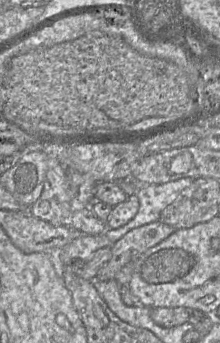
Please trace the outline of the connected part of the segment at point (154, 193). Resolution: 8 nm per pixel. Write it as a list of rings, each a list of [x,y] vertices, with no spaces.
[[[186,177],[163,184],[149,184],[139,187],[136,195],[139,199],[139,209],[133,219],[117,228],[107,228],[103,235],[109,238],[109,246],[115,244],[130,230],[158,221],[164,208],[174,202],[185,188],[189,187],[194,179]]]

